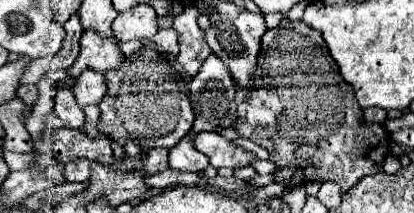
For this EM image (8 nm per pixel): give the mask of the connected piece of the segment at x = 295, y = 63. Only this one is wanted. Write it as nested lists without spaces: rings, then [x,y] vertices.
[[[285,20],[281,26],[267,30],[261,38],[259,68],[251,88],[235,84],[237,120],[233,128],[255,144],[269,150],[269,160],[275,164],[273,178],[285,188],[293,188],[307,182],[333,180],[341,186],[341,192],[351,190],[363,176],[383,172],[383,160],[389,154],[389,132],[379,123],[365,124],[363,110],[355,100],[353,88],[341,78],[335,60],[331,58],[321,32],[305,26],[301,20]]]

